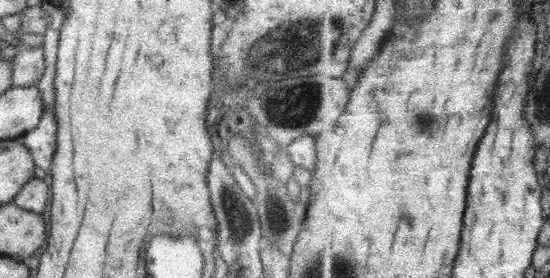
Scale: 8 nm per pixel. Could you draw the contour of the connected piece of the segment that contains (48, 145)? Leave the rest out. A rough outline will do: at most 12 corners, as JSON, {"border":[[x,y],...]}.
{"border":[[44,106],[37,126],[19,138],[34,165],[48,171],[57,123]]}

